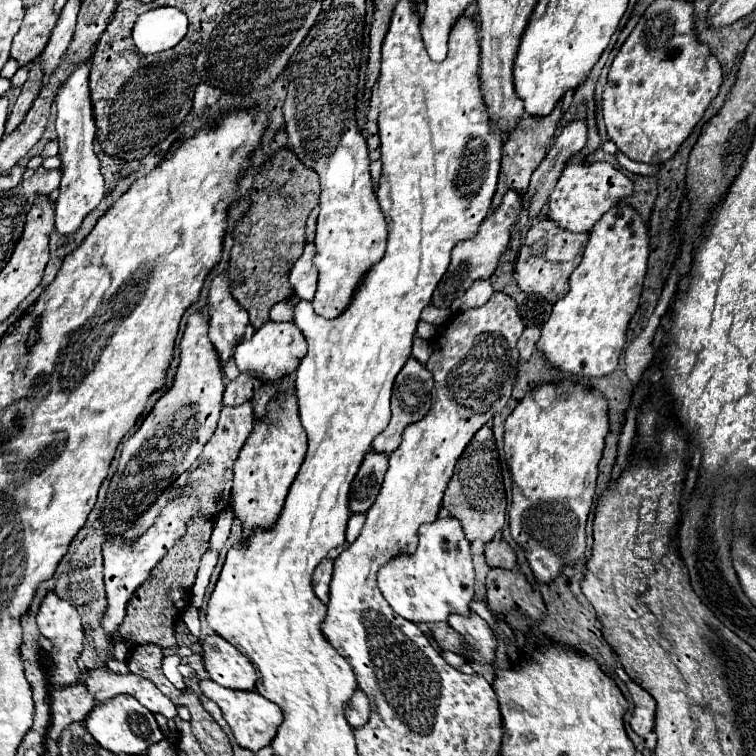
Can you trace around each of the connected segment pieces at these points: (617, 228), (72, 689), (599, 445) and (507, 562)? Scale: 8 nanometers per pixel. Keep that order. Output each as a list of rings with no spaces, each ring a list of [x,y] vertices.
[[[624,202],[610,208],[604,218],[600,218],[590,232],[588,246],[584,250],[582,264],[570,276],[570,290],[564,298],[554,302],[550,318],[542,326],[542,336],[536,342],[536,352],[546,360],[548,366],[558,372],[580,376],[580,378],[600,378],[616,370],[620,352],[626,342],[626,328],[632,314],[638,308],[642,282],[646,274],[648,260],[648,234],[642,218]]]
[[[76,682],[74,686],[56,686],[52,688],[50,694],[52,694],[50,704],[52,724],[48,728],[48,742],[54,744],[58,740],[58,734],[72,722],[82,722],[96,702],[94,698],[90,698],[82,682]]]
[[[570,382],[544,384],[524,396],[512,410],[504,424],[504,452],[512,474],[512,508],[510,508],[510,534],[524,550],[528,566],[536,582],[550,584],[564,574],[564,568],[574,566],[584,558],[586,548],[586,518],[594,500],[598,462],[608,434],[608,404],[588,388]]]
[[[492,540],[486,544],[484,548],[484,556],[486,556],[486,562],[492,566],[492,568],[514,568],[516,564],[516,554],[514,550],[506,544],[506,542],[498,542],[498,540]]]

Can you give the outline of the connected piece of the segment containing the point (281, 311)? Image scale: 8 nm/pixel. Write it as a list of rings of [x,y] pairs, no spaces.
[[[278,302],[270,308],[270,320],[274,322],[288,322],[290,320],[290,306],[286,302]]]

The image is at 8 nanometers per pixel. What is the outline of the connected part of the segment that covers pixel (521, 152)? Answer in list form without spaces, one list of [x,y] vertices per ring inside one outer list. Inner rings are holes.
[[[562,100],[554,106],[554,110],[548,116],[540,116],[540,118],[538,116],[524,116],[520,120],[520,124],[508,134],[508,140],[502,146],[502,166],[500,166],[498,190],[494,194],[492,206],[498,206],[498,202],[502,202],[502,194],[506,194],[506,190],[510,190],[510,188],[526,192],[530,176],[540,166],[542,158],[546,156],[548,142],[550,142],[550,138],[554,138],[554,132],[558,128],[560,120],[562,120]]]

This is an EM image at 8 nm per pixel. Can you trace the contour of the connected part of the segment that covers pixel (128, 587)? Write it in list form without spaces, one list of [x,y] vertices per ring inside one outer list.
[[[250,400],[240,406],[222,406],[218,426],[210,436],[210,440],[206,442],[202,454],[192,464],[192,468],[180,474],[176,482],[172,482],[172,486],[164,490],[150,504],[150,508],[140,516],[140,522],[134,522],[132,528],[124,530],[120,536],[104,540],[102,556],[104,556],[104,582],[106,582],[106,596],[108,596],[108,610],[102,618],[102,626],[110,636],[118,632],[130,596],[138,590],[140,584],[146,582],[150,570],[174,546],[174,542],[184,536],[186,522],[192,520],[194,516],[214,518],[224,508],[230,508],[232,466],[252,430],[252,424],[254,424],[254,406]]]

